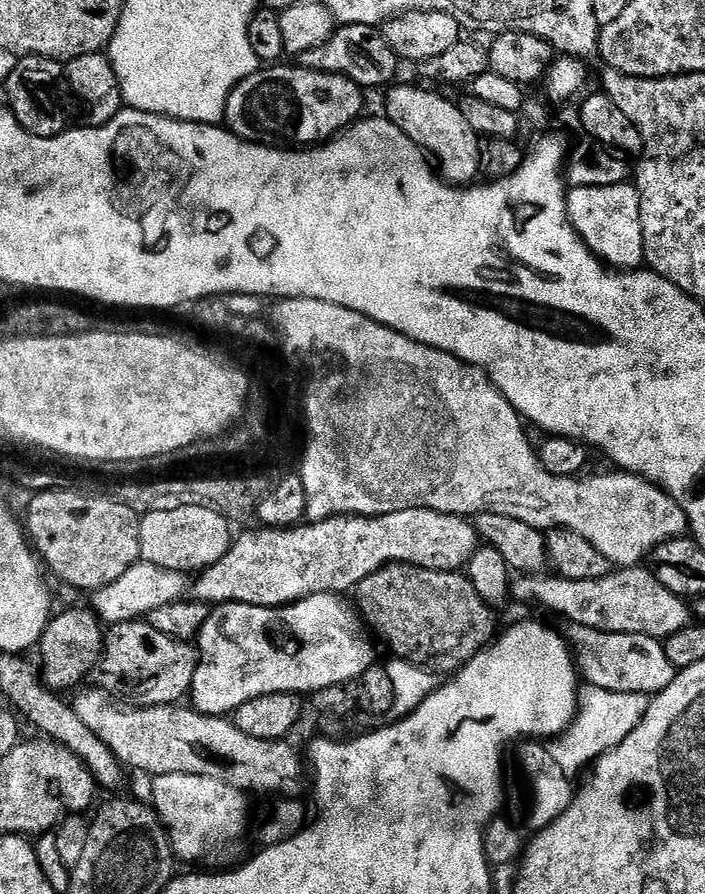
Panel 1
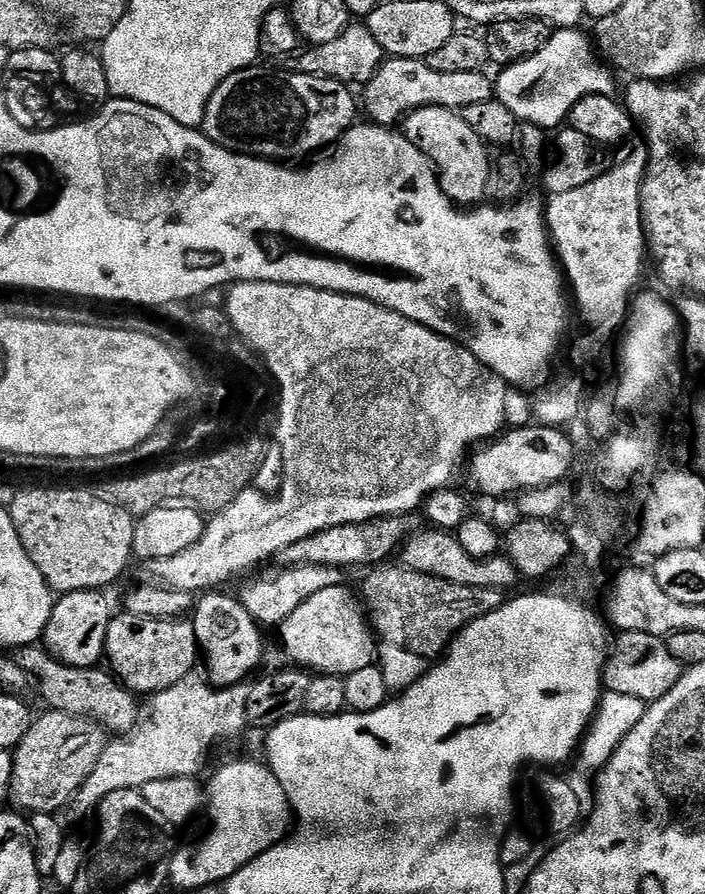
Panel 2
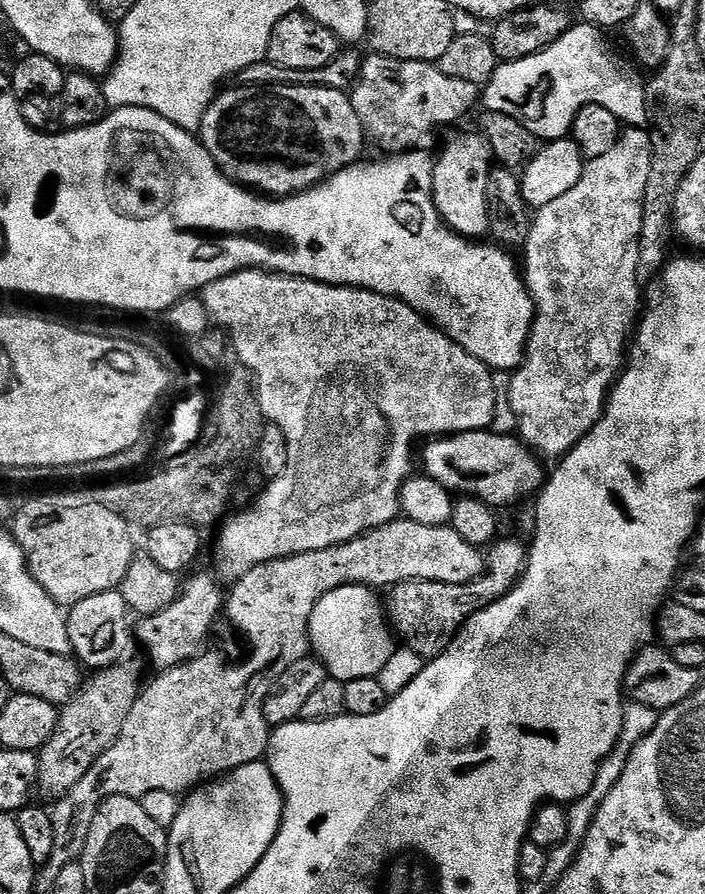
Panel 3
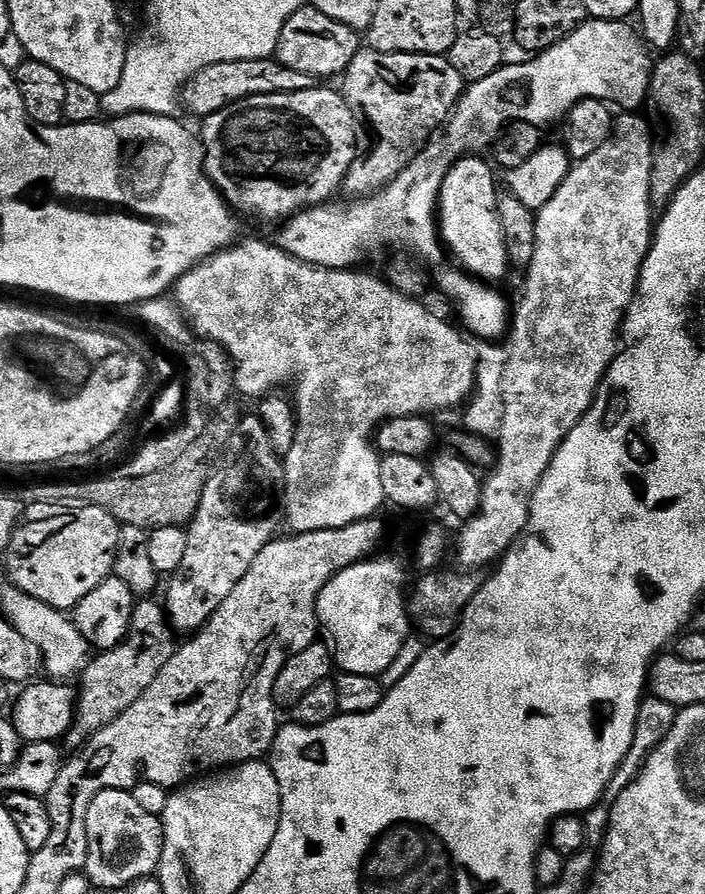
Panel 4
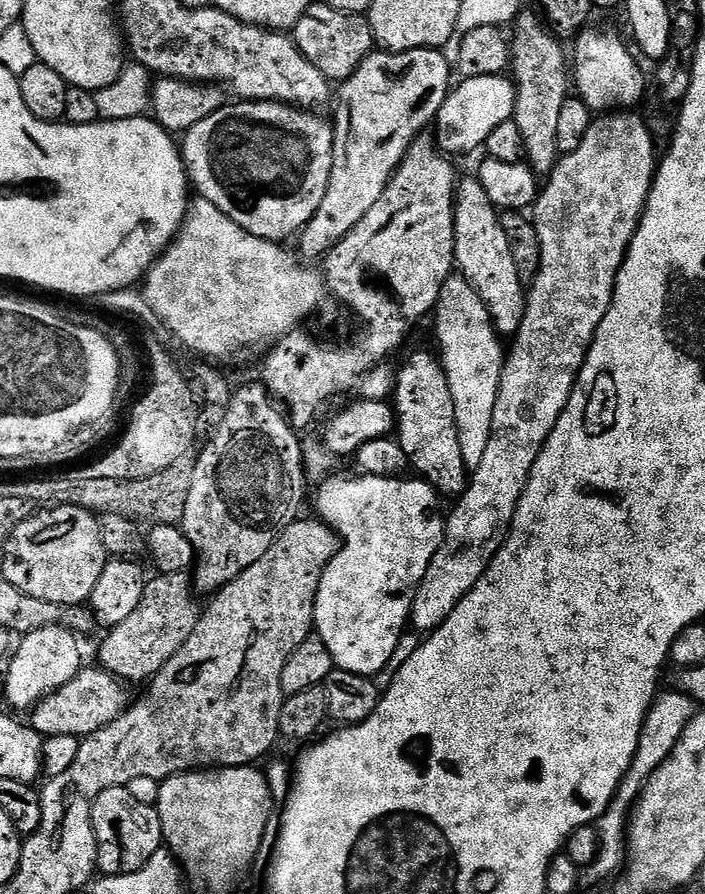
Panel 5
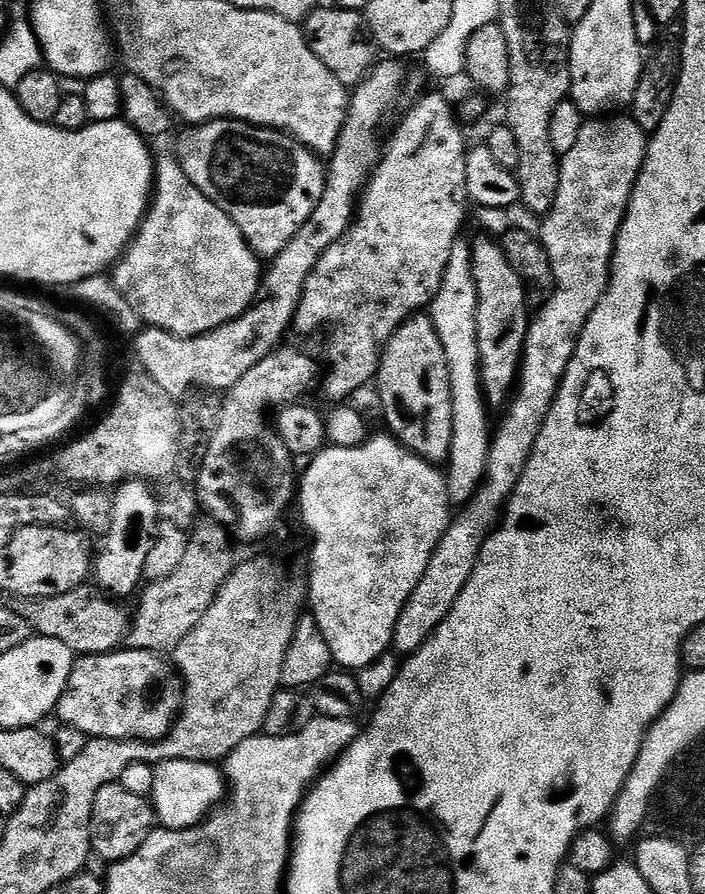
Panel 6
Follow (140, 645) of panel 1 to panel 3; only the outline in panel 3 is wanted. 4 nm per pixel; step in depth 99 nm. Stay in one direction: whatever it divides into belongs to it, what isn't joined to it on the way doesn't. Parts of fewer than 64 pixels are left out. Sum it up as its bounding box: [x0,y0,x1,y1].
[134,571,226,670]

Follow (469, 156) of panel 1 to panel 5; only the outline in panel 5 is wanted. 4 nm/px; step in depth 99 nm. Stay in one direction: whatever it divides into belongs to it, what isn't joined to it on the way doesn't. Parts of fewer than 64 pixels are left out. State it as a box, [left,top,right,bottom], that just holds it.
[456,179,526,337]

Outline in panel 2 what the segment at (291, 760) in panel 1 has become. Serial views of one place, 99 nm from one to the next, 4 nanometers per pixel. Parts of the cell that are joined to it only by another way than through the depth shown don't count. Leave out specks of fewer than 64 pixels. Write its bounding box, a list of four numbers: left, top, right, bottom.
[14,646,142,734]

